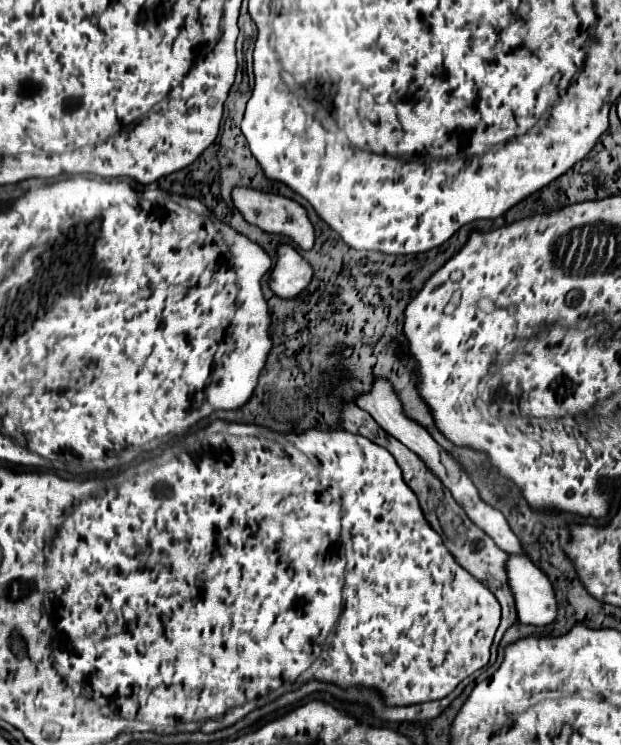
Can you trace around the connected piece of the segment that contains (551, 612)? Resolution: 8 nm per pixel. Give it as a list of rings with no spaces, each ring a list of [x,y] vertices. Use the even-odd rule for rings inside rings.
[[[508,555],[508,585],[514,591],[514,603],[520,623],[548,625],[556,619],[556,597],[548,577],[532,565],[526,555]]]

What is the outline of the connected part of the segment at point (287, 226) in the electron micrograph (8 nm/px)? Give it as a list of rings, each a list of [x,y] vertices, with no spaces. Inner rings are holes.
[[[234,187],[232,189],[232,203],[234,207],[244,215],[244,219],[256,227],[260,227],[262,231],[268,233],[282,233],[292,237],[292,241],[300,247],[300,249],[312,249],[314,245],[314,227],[306,215],[306,209],[292,201],[286,199],[282,195],[274,195],[274,193],[264,193],[258,189],[250,189],[250,187]]]

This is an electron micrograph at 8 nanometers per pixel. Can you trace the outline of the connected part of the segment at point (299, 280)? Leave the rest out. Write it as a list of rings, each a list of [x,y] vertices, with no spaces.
[[[280,243],[276,247],[276,265],[270,271],[268,285],[270,289],[282,297],[282,299],[292,299],[298,293],[302,293],[312,277],[312,267],[304,257],[296,253],[294,247]]]

